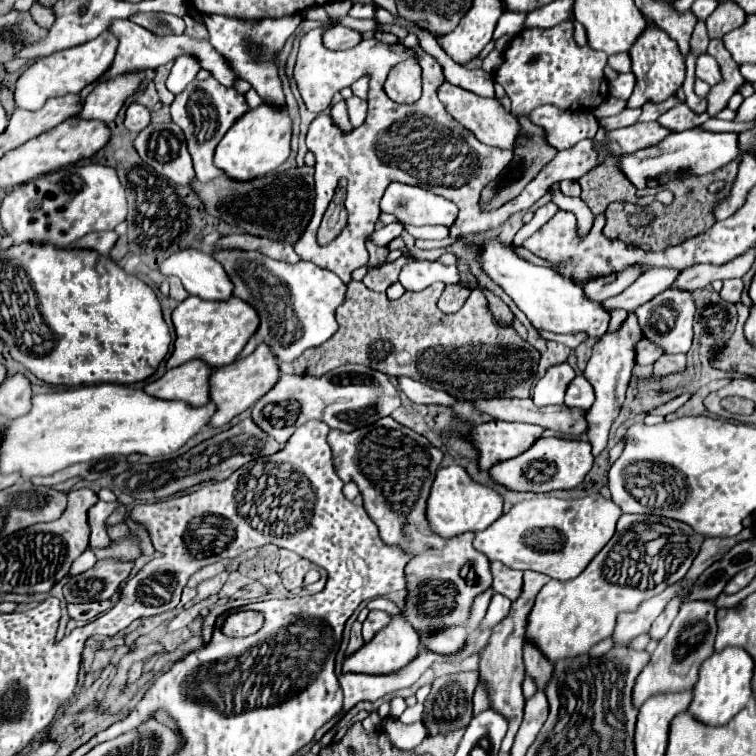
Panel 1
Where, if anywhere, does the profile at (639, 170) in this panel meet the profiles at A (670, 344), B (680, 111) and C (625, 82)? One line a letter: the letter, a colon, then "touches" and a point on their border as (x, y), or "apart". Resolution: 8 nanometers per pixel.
A: apart
B: touches (684, 129)
C: apart

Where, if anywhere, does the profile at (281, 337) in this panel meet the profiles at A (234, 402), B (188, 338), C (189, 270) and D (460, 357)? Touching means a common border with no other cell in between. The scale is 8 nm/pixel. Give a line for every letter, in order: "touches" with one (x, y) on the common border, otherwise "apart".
A: touches (270, 349)
B: touches (253, 308)
C: touches (226, 273)
D: touches (332, 334)

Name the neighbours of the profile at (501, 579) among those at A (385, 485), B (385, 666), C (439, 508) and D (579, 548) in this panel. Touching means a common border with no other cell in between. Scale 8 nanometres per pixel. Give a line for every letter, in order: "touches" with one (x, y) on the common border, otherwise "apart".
A: touches (491, 574)
B: apart
C: apart
D: touches (507, 565)

